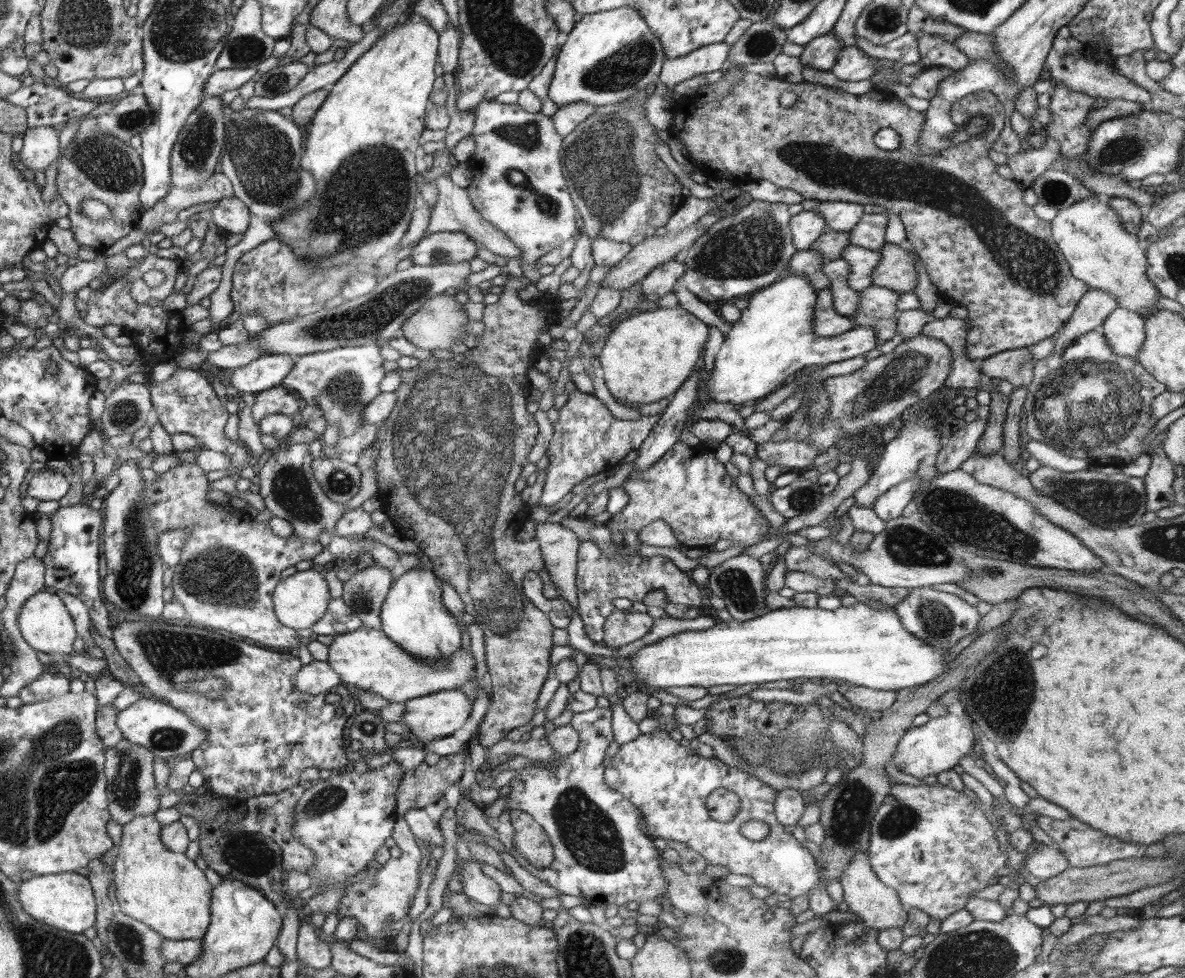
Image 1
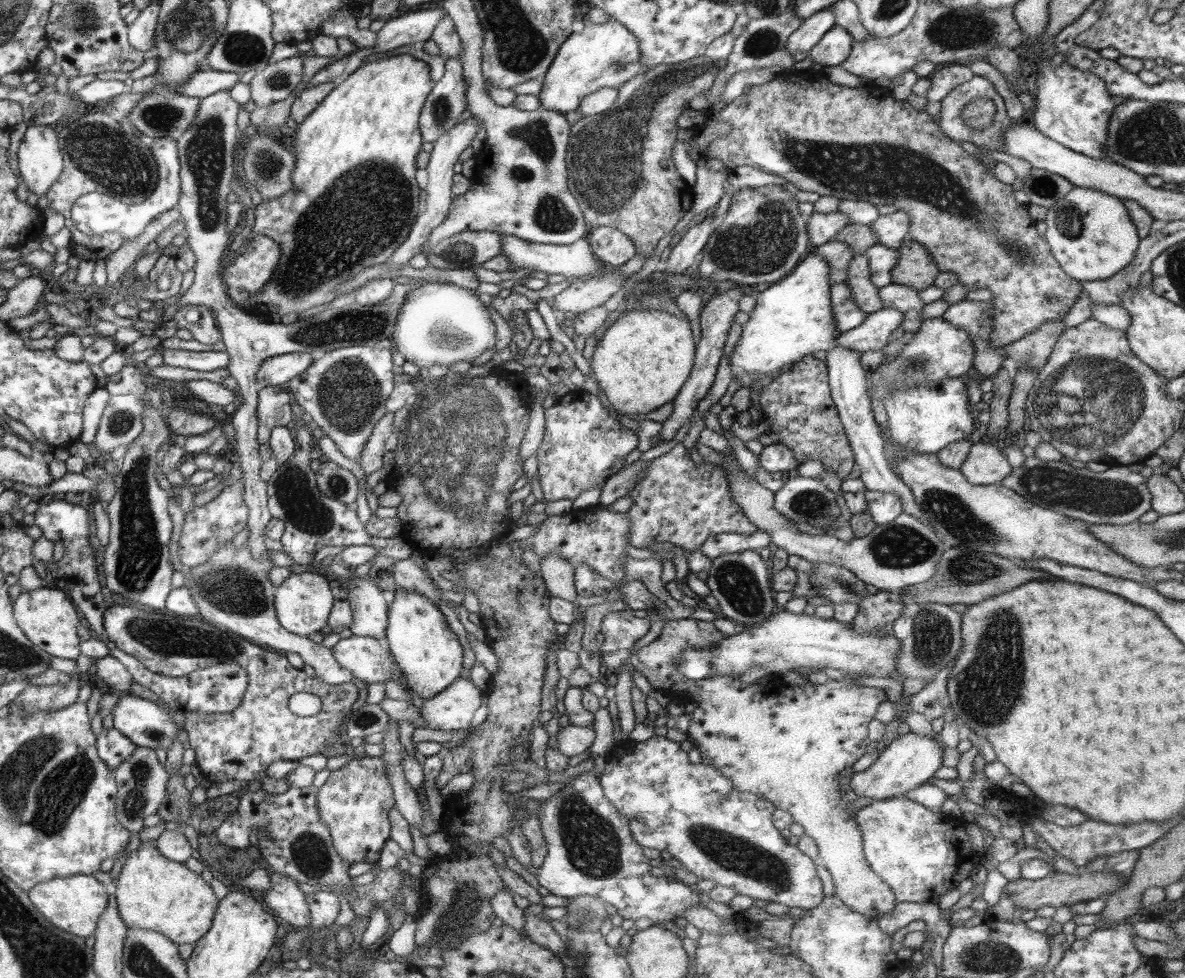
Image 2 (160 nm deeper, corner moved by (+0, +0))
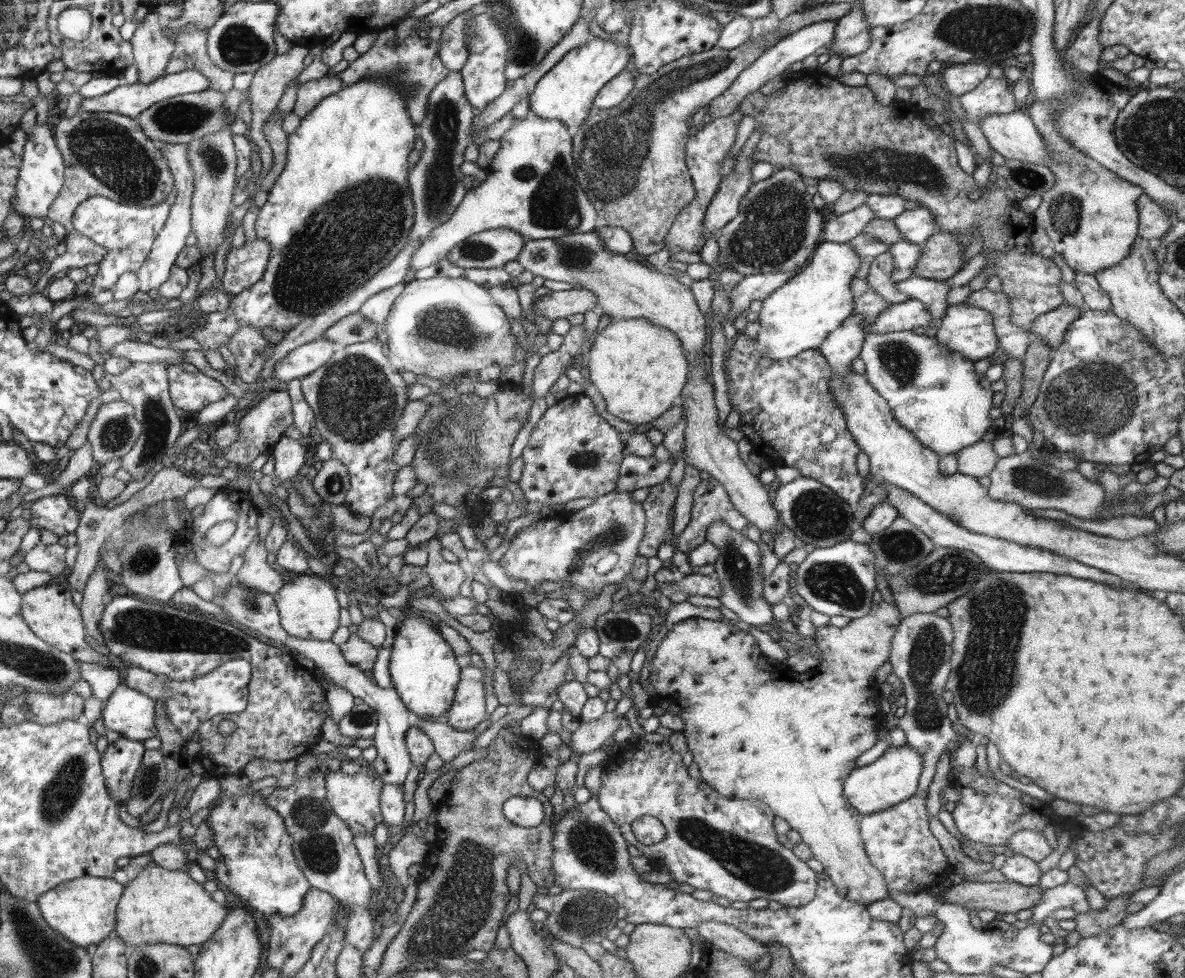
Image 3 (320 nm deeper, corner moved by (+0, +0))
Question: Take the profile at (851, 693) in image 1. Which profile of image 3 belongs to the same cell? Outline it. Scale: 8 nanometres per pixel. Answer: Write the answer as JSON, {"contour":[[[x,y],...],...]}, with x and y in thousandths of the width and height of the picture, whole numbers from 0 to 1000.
{"contour":[[[744,613],[742,618],[736,618],[734,627],[729,631],[719,633],[717,639],[709,643],[704,640],[689,642],[688,654],[690,654],[694,675],[689,682],[683,686],[674,688],[666,684],[664,681],[658,681],[656,686],[644,686],[640,681],[640,673],[645,671],[638,653],[633,647],[625,644],[625,641],[616,640],[610,634],[596,634],[596,632],[581,632],[576,636],[570,636],[557,656],[554,665],[554,672],[550,675],[550,684],[547,697],[553,706],[549,712],[549,720],[552,723],[558,722],[561,728],[573,732],[577,738],[577,749],[581,766],[586,772],[586,780],[589,782],[592,798],[597,801],[597,804],[603,804],[608,812],[617,817],[636,817],[648,823],[654,834],[661,836],[668,848],[674,851],[678,860],[685,870],[685,875],[695,883],[695,891],[700,896],[706,906],[708,913],[716,921],[728,922],[731,926],[737,922],[746,920],[750,917],[750,908],[747,898],[743,891],[735,882],[731,873],[728,857],[726,851],[726,834],[720,824],[717,824],[711,813],[711,802],[715,793],[722,786],[724,773],[734,767],[740,761],[741,747],[746,738],[746,730],[743,724],[743,708],[741,698],[738,695],[738,685],[750,675],[753,651],[760,637],[761,629],[758,620],[753,620]]]}

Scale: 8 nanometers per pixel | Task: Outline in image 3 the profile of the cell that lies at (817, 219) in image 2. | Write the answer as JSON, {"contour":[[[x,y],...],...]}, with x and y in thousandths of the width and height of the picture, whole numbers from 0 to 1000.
{"contour":[[[731,209],[707,220],[704,225],[695,227],[694,245],[700,247],[716,247],[730,237],[732,229],[738,225],[738,217]]]}

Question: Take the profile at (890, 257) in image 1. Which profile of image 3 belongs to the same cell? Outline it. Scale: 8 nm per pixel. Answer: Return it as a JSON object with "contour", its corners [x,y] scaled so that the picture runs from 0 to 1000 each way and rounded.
{"contour":[[[791,236],[777,252],[779,259],[770,282],[800,287],[810,277],[815,253],[803,237]]]}

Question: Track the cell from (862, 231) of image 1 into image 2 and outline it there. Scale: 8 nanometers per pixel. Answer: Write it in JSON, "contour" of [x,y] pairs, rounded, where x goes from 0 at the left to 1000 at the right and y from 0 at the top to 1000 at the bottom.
{"contour":[[[763,215],[743,220],[736,229],[741,248],[749,254],[758,255],[767,243],[769,223]]]}

